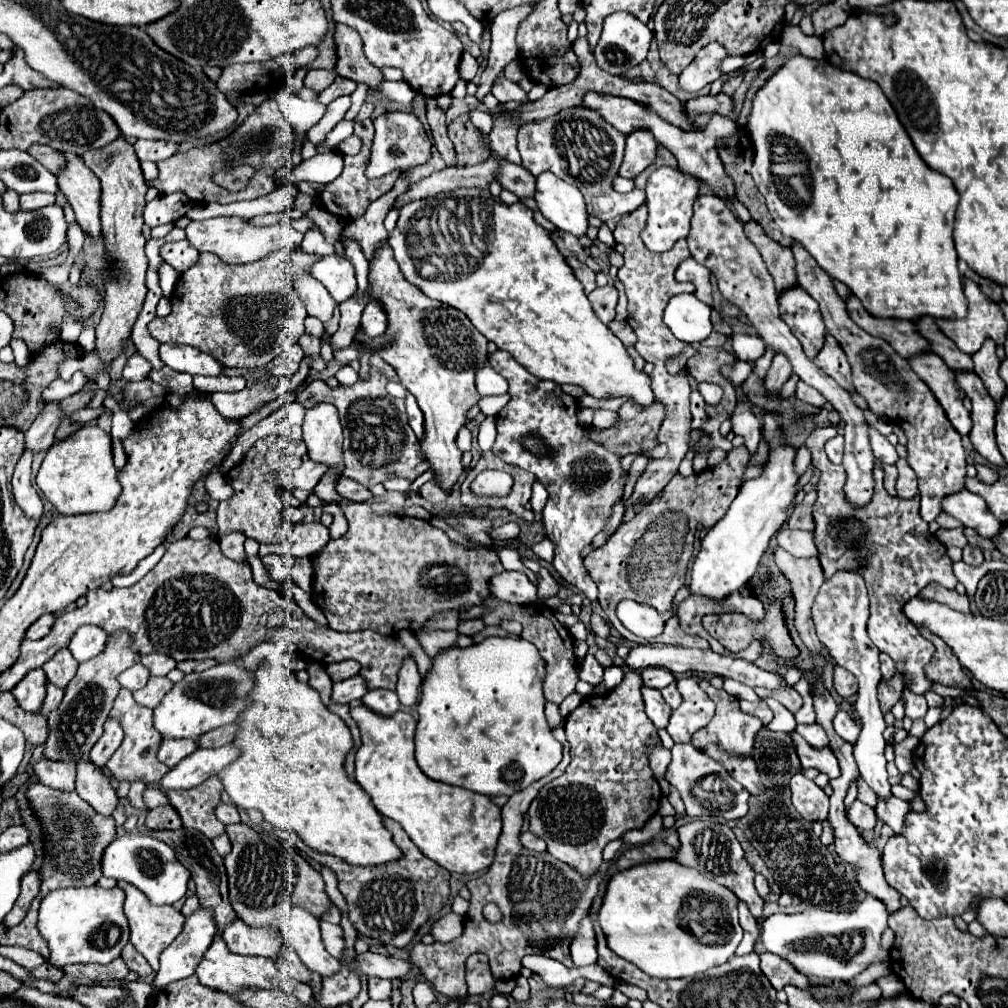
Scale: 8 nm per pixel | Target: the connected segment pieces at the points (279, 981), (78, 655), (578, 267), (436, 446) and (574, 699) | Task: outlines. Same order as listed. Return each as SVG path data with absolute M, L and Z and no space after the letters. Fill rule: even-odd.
M215 936L211 946L207 948L207 952L203 954L199 966L197 966L197 976L199 982L203 986L227 992L227 994L235 994L237 990L245 988L245 986L253 986L253 988L287 988L289 994L293 994L301 1004L309 1004L313 994L311 994L311 986L305 982L295 982L291 978L279 978L279 972L275 970L273 962L265 956L243 956L243 954L235 954L229 950L229 946L225 944L225 940L221 936Z
M83 624L77 628L77 632L69 640L69 650L75 656L75 660L85 662L91 656L97 656L105 646L105 630L93 624Z
M567 258L567 264L571 266L575 278L583 284L585 294L589 294L589 292L595 288L595 272L593 272L587 264L583 264L583 262L575 260L575 258Z
M389 242L377 246L369 268L371 300L379 302L387 314L385 338L389 340L379 356L391 364L401 384L417 398L425 416L425 438L421 440L423 456L429 460L443 488L453 488L461 474L461 450L455 444L457 432L467 422L467 412L481 394L475 388L475 374L487 362L487 338L469 322L469 318L449 304L425 296L409 284L395 258Z
M573 692L571 696L568 696L563 701L563 704L559 706L559 708L561 708L561 714L563 714L563 717L567 718L569 712L571 712L571 710L574 710L575 708L577 708L577 706L579 706L579 704L581 704L581 700L583 700L583 696L577 694L577 692Z

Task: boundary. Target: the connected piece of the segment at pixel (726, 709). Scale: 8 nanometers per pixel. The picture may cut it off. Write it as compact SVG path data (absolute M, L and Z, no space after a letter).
M701 680L701 688L703 688L703 690L707 692L707 696L717 704L717 710L715 710L715 716L711 718L711 722L709 722L705 728L701 728L701 730L697 730L697 732L693 734L693 740L691 740L693 746L699 748L699 750L703 750L703 748L709 746L709 744L717 744L721 750L725 750L725 752L729 752L729 754L743 754L743 756L753 754L753 746L755 746L757 732L763 728L761 720L757 720L757 718L749 716L749 714L743 714L743 712L739 710L739 700L737 700L735 696L729 696L725 690L713 688L707 680Z

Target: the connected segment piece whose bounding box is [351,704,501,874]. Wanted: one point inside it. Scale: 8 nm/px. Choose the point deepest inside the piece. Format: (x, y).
(457, 828)

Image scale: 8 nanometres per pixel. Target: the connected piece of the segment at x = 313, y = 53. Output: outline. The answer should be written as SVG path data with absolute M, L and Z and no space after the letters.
M307 46L307 48L301 48L301 50L295 52L293 64L297 64L301 68L301 66L307 66L309 62L313 62L315 58L317 58L317 48L315 46Z

